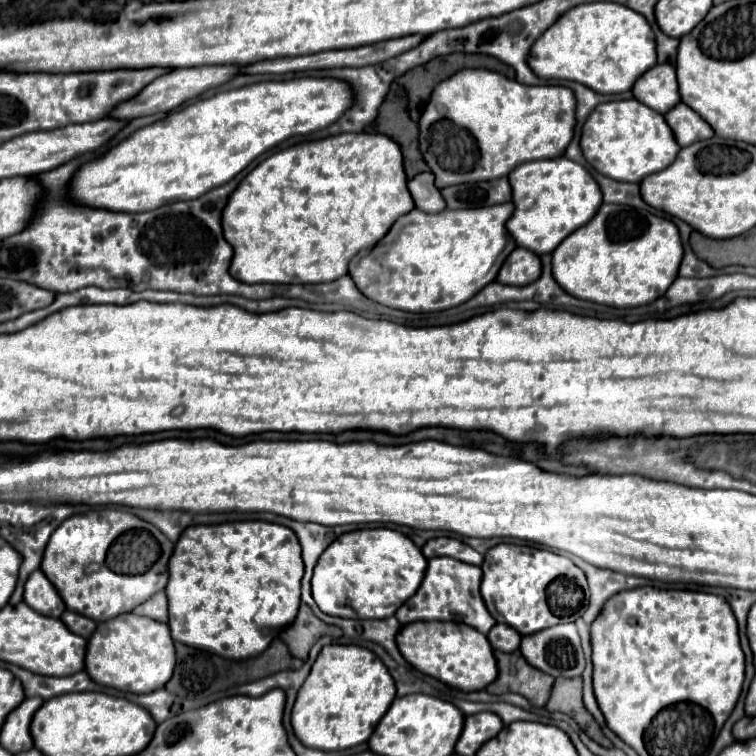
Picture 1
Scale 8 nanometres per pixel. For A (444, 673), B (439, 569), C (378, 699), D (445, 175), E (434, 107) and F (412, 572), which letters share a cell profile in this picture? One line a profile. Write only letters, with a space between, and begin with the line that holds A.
A
B
C
D E
F

